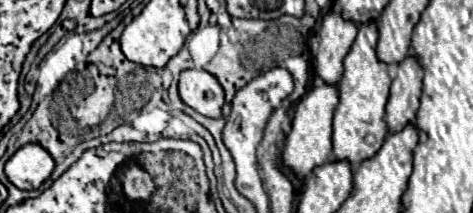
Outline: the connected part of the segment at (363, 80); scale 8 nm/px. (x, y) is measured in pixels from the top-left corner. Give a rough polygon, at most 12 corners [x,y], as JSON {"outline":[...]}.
{"outline":[[378,23],[344,59],[332,153],[360,165],[388,135],[388,65]]}

